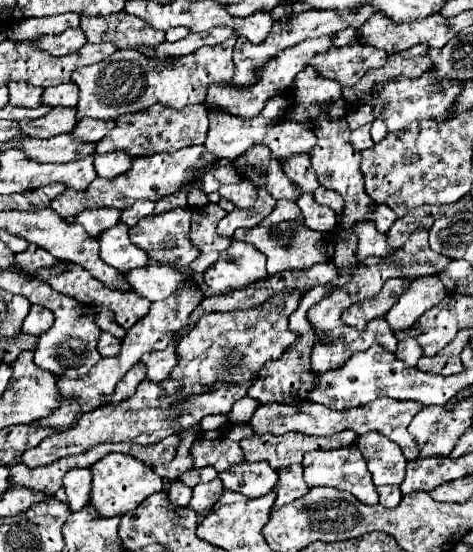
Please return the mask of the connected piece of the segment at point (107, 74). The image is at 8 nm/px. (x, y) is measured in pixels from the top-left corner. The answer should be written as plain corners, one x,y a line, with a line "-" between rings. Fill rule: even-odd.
231,36
223,44
217,46
203,46
193,54
171,58
171,60
155,60
155,58
145,58
141,56
139,60
103,60
91,66
83,66
73,72
73,82
79,88
79,104
77,104
77,120
83,118
99,118
99,120
113,120
123,114
133,114
139,110
145,110
157,102
167,104
169,108
181,110
189,104
203,104
207,86
215,82
227,82
233,78
233,46
237,38

